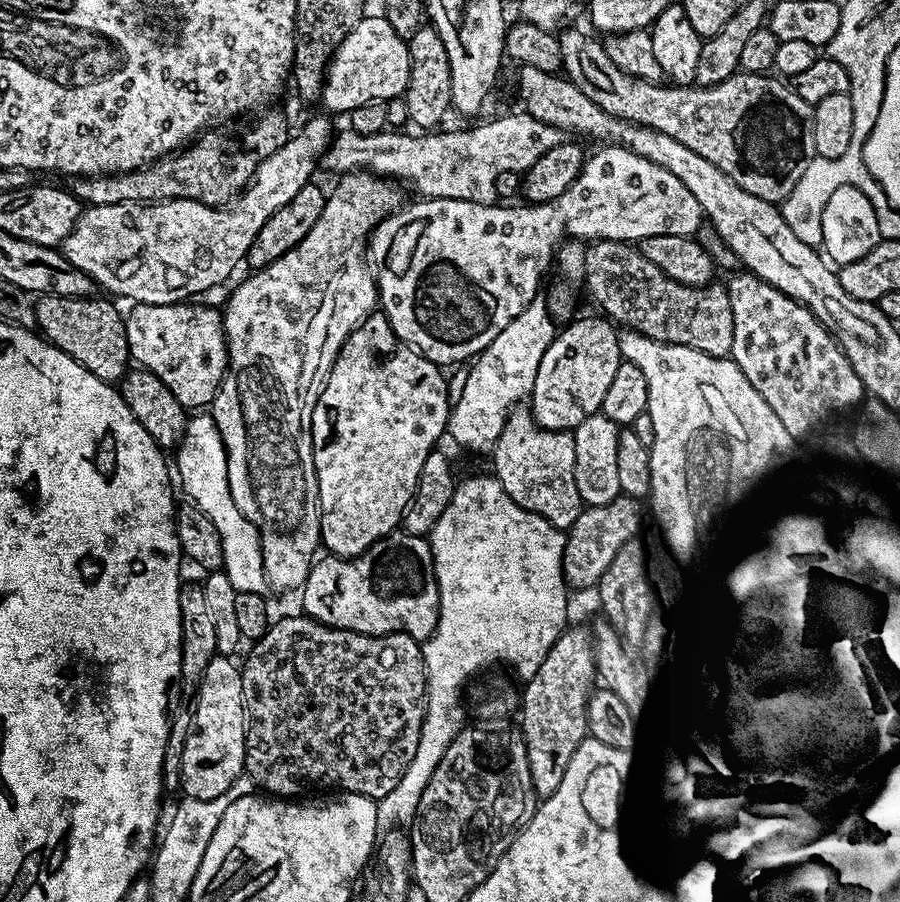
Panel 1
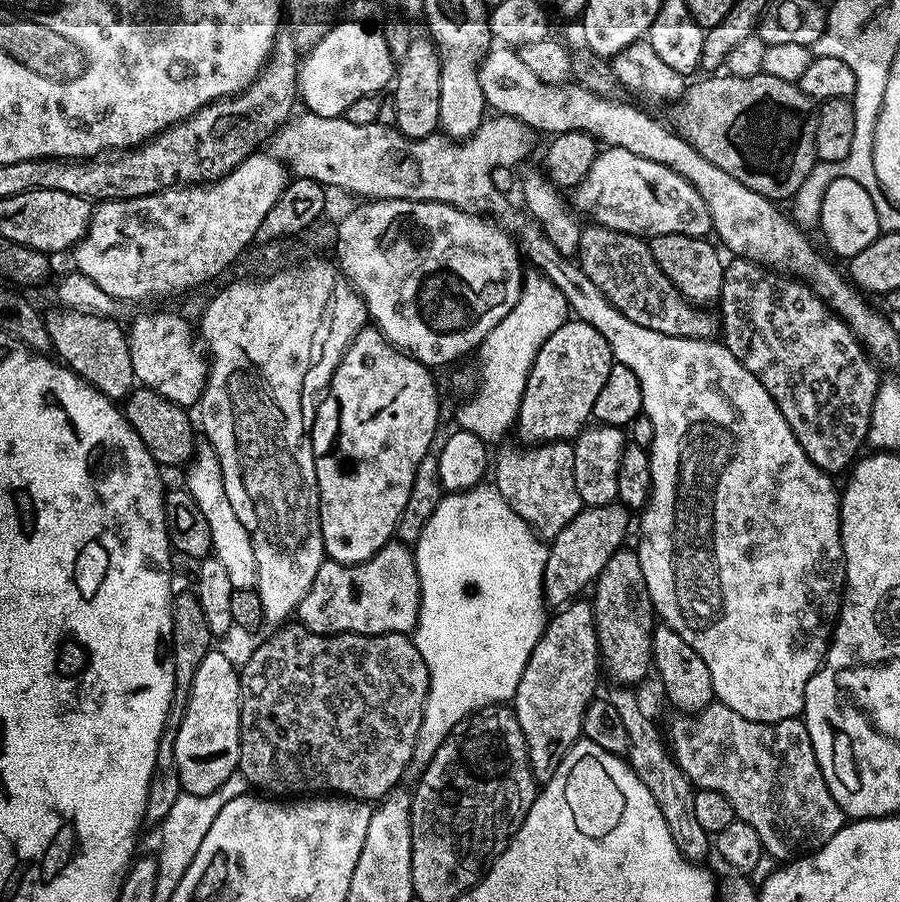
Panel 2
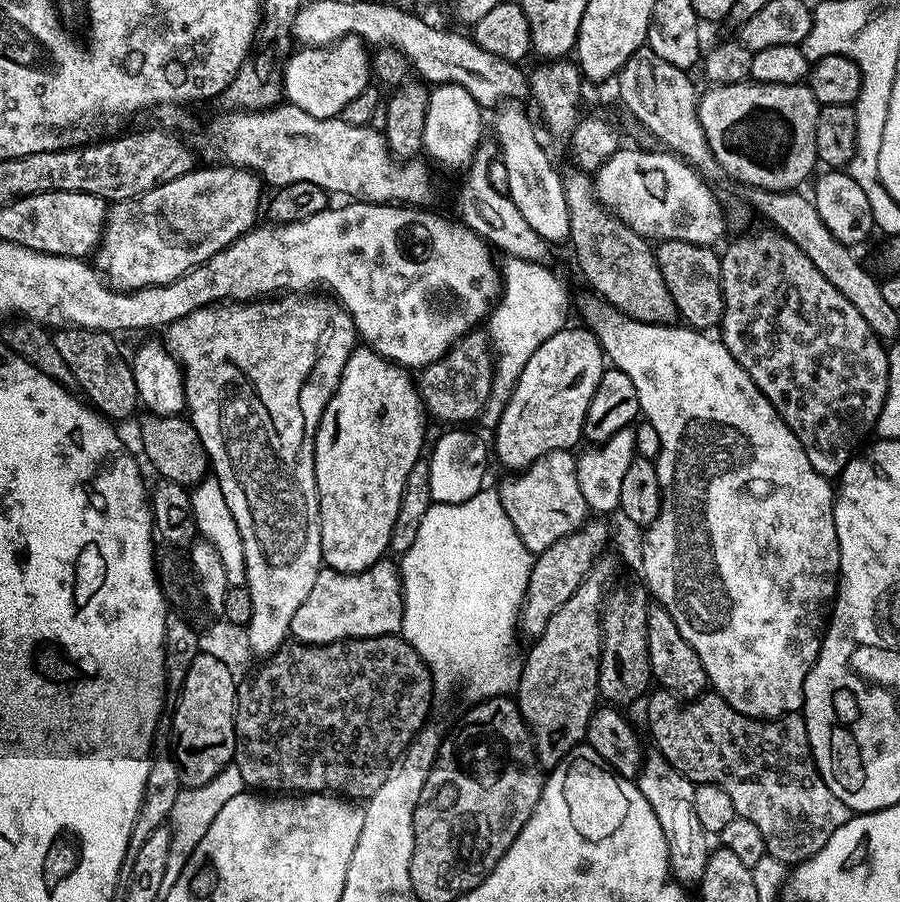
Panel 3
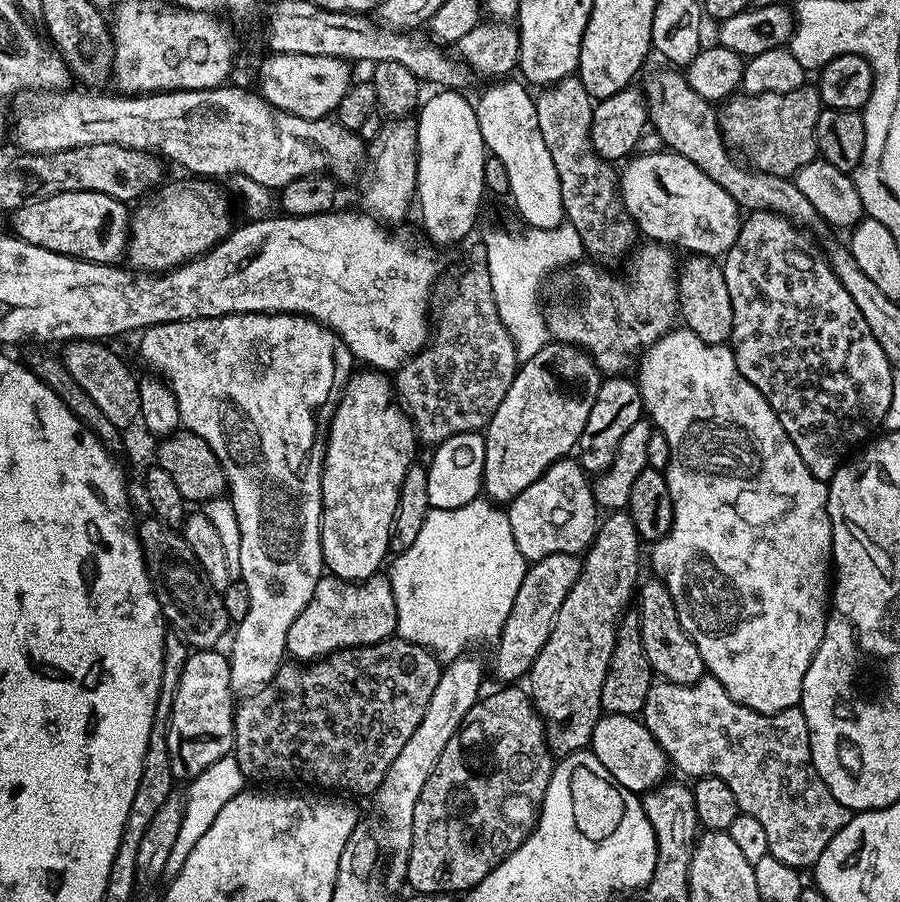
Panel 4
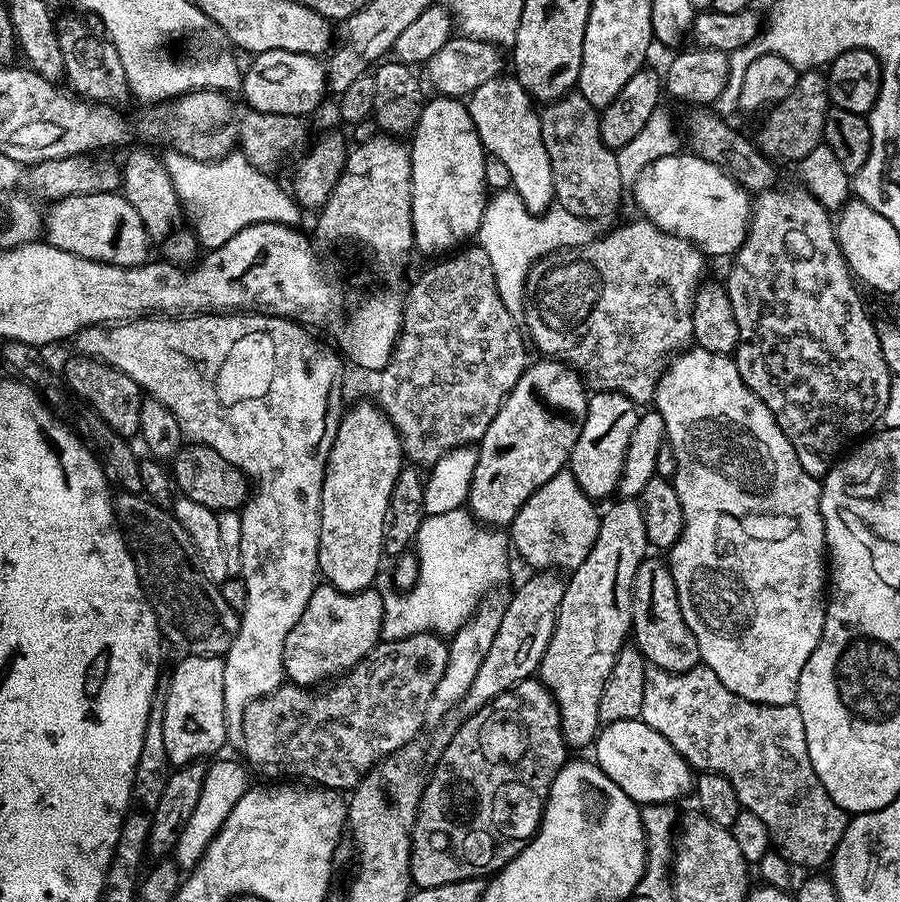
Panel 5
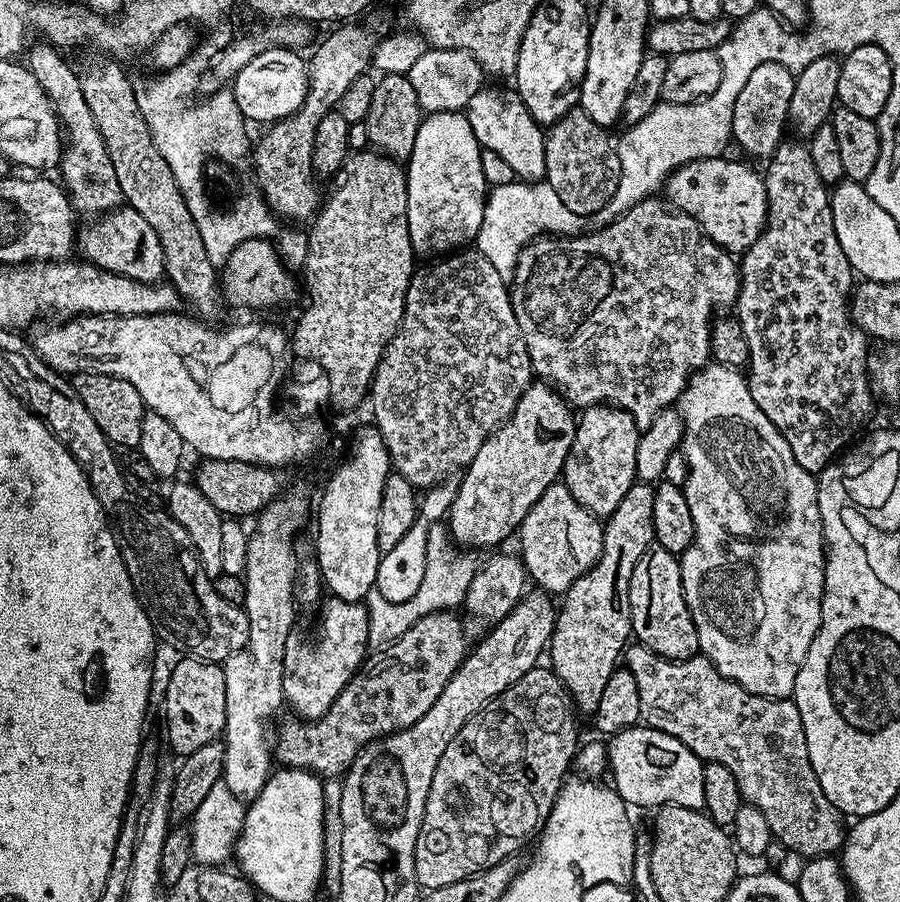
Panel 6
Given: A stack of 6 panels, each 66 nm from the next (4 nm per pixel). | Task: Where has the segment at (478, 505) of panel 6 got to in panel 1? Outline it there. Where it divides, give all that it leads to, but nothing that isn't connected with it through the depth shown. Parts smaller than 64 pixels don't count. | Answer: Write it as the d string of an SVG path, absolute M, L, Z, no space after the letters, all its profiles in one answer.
M603 315L584 316L565 323L550 342L546 354L542 354L542 362L538 362L538 374L534 374L534 386L530 393L530 411L540 428L549 428L555 432L574 430L586 418L597 415L602 406L602 398L606 398L606 389L614 379L618 366L622 362L620 354L620 335L611 319Z

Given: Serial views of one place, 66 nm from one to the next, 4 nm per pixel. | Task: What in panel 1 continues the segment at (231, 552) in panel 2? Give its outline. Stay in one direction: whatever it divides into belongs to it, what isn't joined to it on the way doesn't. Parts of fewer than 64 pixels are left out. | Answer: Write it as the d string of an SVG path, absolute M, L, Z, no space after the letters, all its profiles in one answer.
M196 414L189 419L174 455L174 472L178 477L179 487L181 484L188 495L185 497L191 503L197 504L202 514L210 518L210 522L214 522L214 530L218 530L218 538L222 538L222 571L230 578L230 586L234 586L236 593L267 593L270 585L264 577L260 531L246 519L242 510L238 510L238 506L234 506L228 481L228 455L222 442L222 434L218 434L218 426L210 414Z

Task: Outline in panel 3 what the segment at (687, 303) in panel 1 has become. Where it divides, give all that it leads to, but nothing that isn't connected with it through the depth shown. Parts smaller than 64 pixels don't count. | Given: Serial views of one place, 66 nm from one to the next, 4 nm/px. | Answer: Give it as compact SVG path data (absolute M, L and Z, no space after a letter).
M571 171L563 173L569 206L570 245L576 251L576 264L588 279L592 292L632 320L645 324L675 323L678 313L656 261L653 245L600 203L589 173Z

